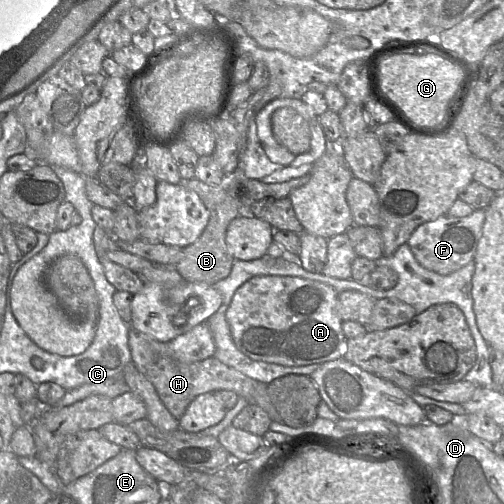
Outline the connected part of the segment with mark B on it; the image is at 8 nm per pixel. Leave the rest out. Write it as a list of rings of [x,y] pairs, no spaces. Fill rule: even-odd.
[[[194,177],[182,180],[180,184],[197,193],[209,210],[210,217],[201,236],[192,245],[183,249],[183,258],[175,264],[175,269],[185,281],[213,285],[219,280],[226,278],[231,272],[234,257],[226,244],[226,231],[231,221],[242,214],[241,202],[238,197],[232,196],[228,192],[226,183],[225,185],[212,185]]]

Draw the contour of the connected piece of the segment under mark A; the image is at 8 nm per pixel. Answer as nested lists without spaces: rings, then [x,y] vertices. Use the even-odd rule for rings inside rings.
[[[256,276],[242,284],[226,308],[237,348],[249,358],[282,366],[323,364],[344,356],[346,337],[336,312],[338,292],[330,285],[301,277]]]

